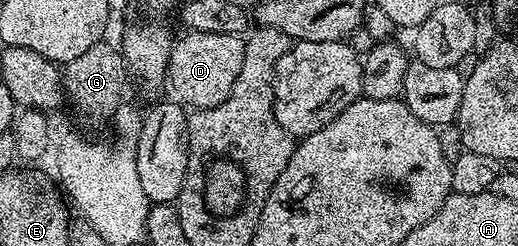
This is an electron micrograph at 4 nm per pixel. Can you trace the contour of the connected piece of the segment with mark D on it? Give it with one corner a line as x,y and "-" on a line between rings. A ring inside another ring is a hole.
184,32
172,44
168,61
167,81
172,82
172,90
185,107
192,110
214,108
230,96
238,72
244,63
244,38
238,34
223,35
220,32

